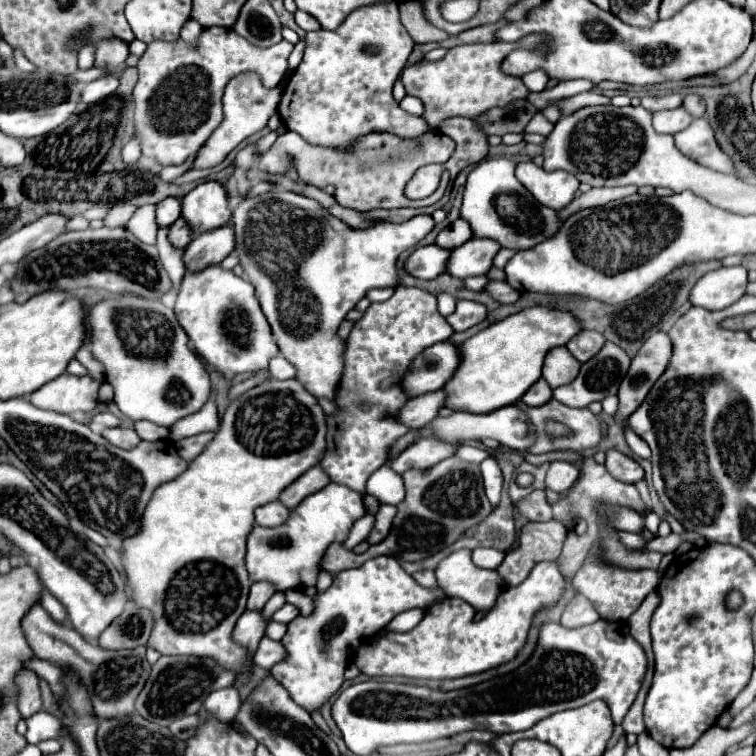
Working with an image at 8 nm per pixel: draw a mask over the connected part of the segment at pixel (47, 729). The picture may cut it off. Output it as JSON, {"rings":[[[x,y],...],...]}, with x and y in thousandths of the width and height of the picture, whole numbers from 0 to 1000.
{"rings":[[[53,942],[45,944],[42,950],[34,952],[37,958],[37,968],[34,968],[34,979],[40,984],[50,984],[56,979],[66,979],[66,976],[77,976],[85,958],[79,950],[63,944],[63,942]]]}

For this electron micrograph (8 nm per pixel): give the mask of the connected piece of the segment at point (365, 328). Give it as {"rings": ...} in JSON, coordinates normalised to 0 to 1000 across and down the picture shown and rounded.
{"rings":[[[526,378],[516,397],[489,402],[458,450],[458,484],[442,529],[447,545],[434,550],[434,593],[423,616],[439,638],[484,653],[487,630],[511,614],[519,587],[542,569],[526,556],[529,537],[540,532],[540,521],[532,516],[537,489],[558,463],[598,442],[601,437],[579,413],[577,392],[563,384]]]}

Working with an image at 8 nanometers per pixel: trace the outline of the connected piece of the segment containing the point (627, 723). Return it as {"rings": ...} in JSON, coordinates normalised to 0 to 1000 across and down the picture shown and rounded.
{"rings":[[[854,899],[854,905],[852,905],[852,910],[847,913],[847,918],[844,918],[844,923],[841,923],[841,929],[836,931],[836,937],[833,937],[833,942],[825,947],[825,952],[823,952],[823,963],[825,963],[825,968],[828,971],[849,971],[849,968],[854,968],[854,960],[852,960],[852,952],[849,952],[849,937],[852,937],[852,926],[854,926],[854,918],[857,918],[857,899]]]}

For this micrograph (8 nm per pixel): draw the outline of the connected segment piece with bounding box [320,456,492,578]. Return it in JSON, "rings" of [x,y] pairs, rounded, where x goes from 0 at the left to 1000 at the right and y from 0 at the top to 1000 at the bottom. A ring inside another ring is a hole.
{"rings":[[[603,603],[585,608],[582,614],[563,622],[540,622],[532,627],[537,659],[526,667],[526,680],[521,685],[516,706],[497,722],[489,722],[481,733],[468,733],[455,720],[437,720],[423,751],[431,754],[439,765],[458,751],[471,751],[484,741],[511,733],[537,743],[561,741],[579,728],[601,720],[619,698],[635,693],[643,683],[648,683],[651,669],[640,653],[635,616],[627,611],[614,611]]]}

